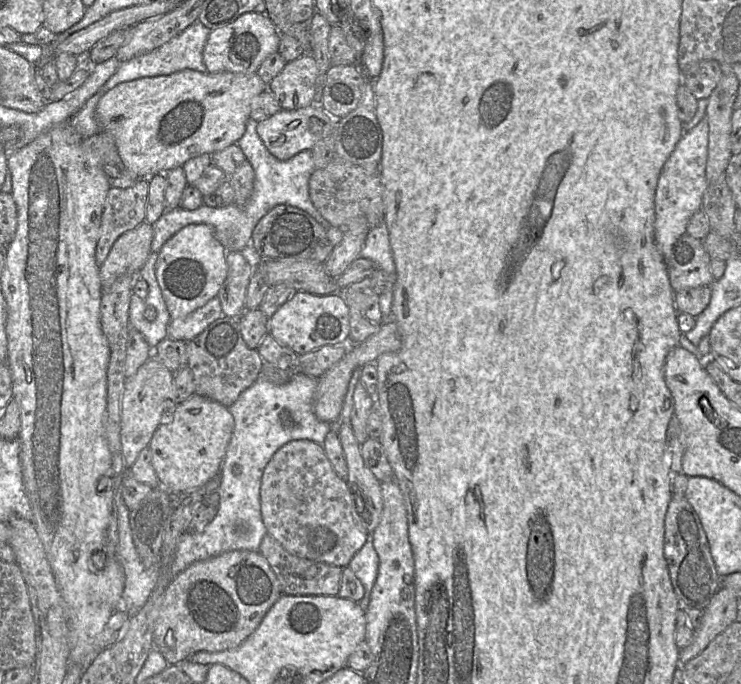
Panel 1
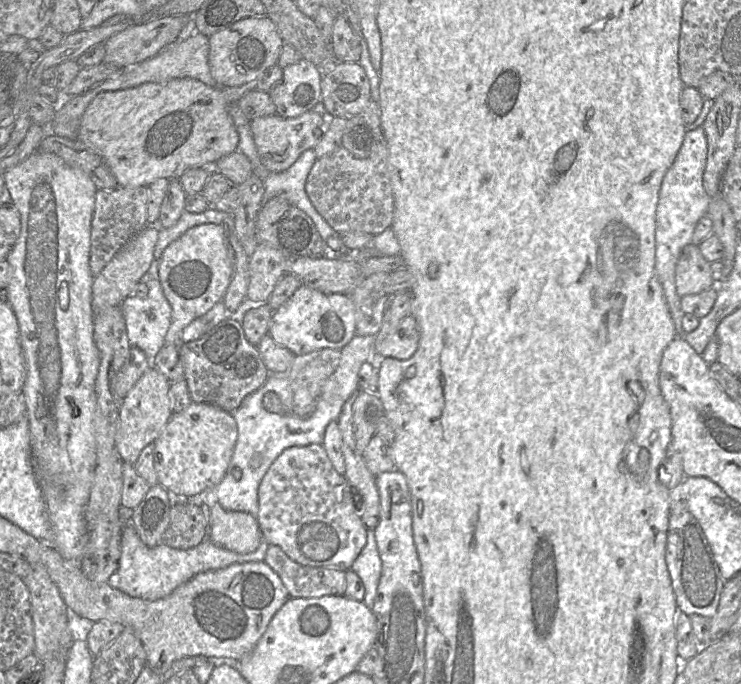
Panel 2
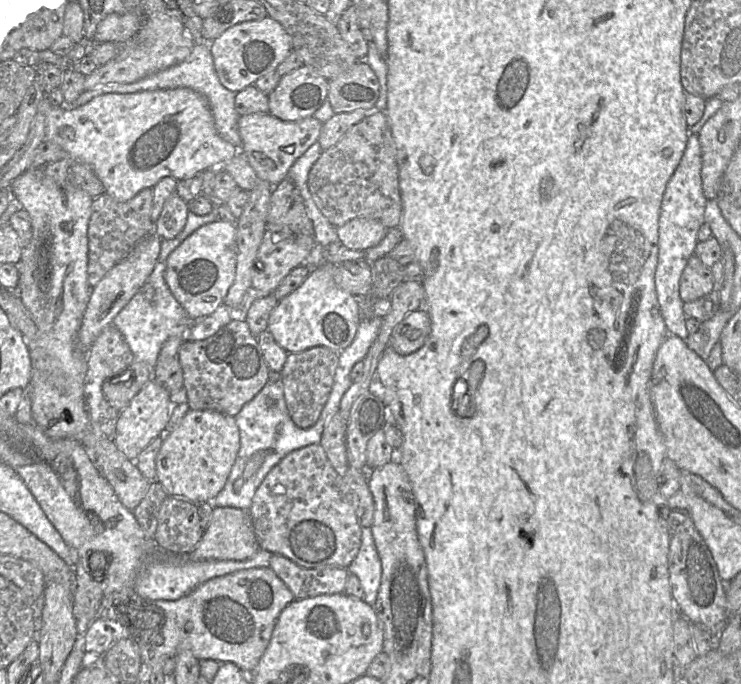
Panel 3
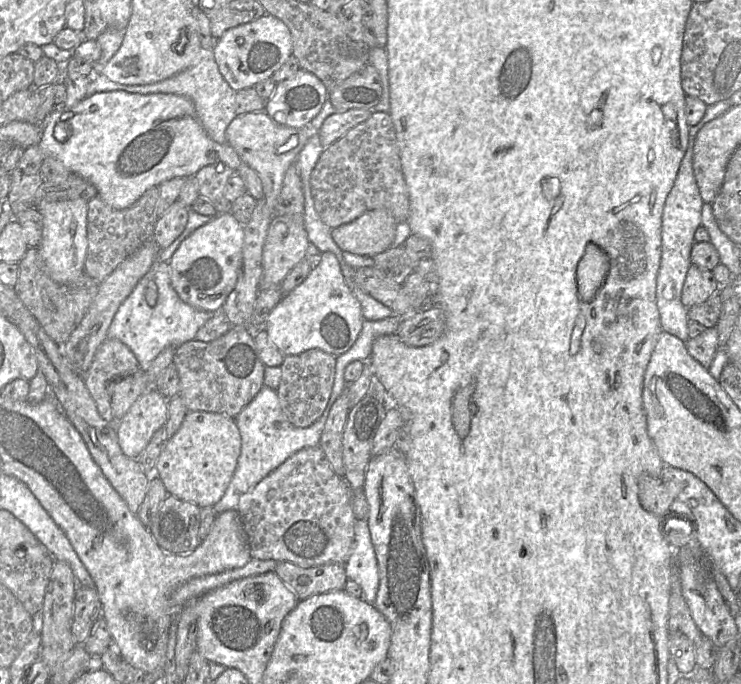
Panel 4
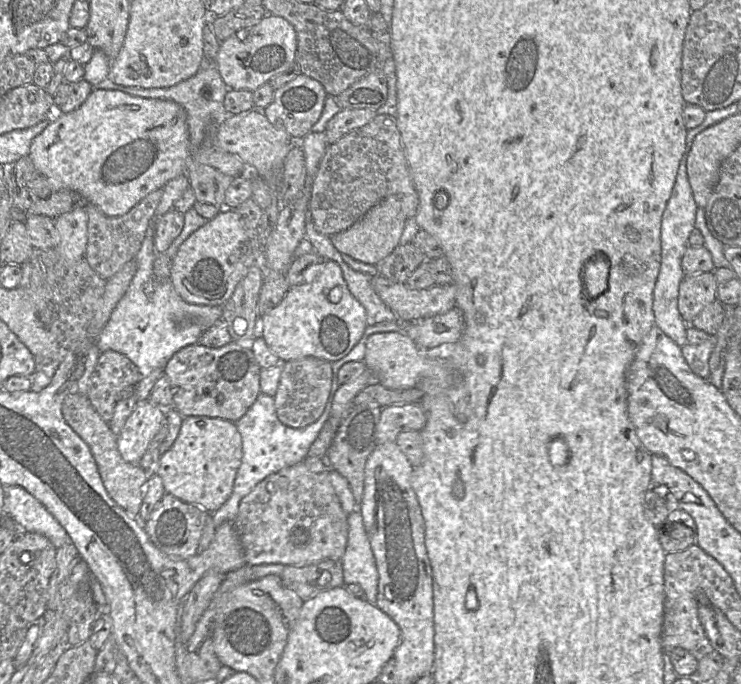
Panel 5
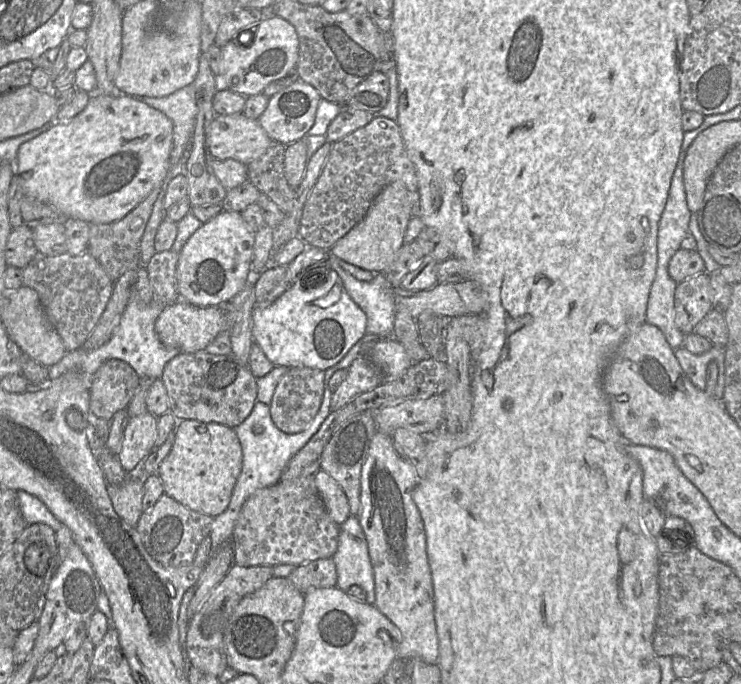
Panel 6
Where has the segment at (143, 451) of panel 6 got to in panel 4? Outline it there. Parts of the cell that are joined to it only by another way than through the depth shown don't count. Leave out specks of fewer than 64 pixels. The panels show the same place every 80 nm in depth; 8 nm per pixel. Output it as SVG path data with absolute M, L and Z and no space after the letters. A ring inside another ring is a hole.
M150 387L116 423L119 446L125 456L138 459L153 435L165 426L168 401L154 387Z

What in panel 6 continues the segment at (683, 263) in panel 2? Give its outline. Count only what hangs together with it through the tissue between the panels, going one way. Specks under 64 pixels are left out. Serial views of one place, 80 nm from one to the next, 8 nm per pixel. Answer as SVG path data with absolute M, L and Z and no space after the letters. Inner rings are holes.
M703 272L677 285L674 298L675 323L687 335L713 309L710 275Z

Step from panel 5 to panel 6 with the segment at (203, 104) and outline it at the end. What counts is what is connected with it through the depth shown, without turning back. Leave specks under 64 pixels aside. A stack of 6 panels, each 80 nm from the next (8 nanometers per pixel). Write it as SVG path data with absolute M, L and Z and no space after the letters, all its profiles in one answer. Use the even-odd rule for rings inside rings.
M193 83L164 97L140 98L163 112L173 123L171 173L183 172L183 165L195 130L197 103Z

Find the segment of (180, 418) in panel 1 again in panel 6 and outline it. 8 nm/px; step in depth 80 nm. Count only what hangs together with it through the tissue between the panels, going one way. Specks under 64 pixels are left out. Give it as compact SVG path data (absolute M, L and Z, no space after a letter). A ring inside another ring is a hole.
M182 420L175 428L171 451L156 474L162 482L165 495L193 511L215 518L230 503L242 462L242 448L235 429L216 422Z

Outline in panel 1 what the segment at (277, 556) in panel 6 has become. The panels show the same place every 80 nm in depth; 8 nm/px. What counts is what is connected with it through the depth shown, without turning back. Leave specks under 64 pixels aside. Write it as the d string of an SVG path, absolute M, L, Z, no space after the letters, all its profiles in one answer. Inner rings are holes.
M310 440L290 441L273 454L261 478L260 506L267 533L300 558L344 568L368 536L346 479L334 471L323 446Z

